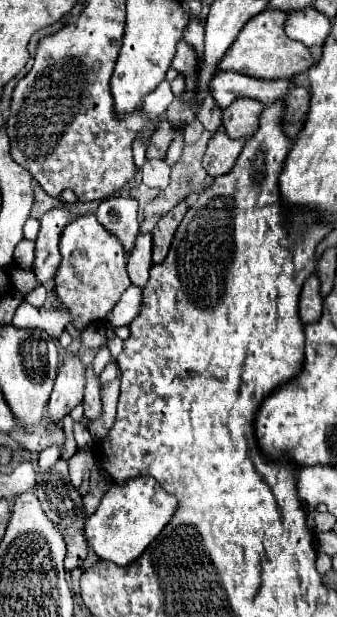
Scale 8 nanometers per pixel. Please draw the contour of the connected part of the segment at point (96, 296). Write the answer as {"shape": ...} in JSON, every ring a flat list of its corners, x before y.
{"shape":[[94,213,82,215,66,225,60,237,62,263,56,275,56,293,64,307,74,315,72,325,86,329,90,323,104,321,120,295,130,287,126,273,126,251,120,239,108,233]]}

